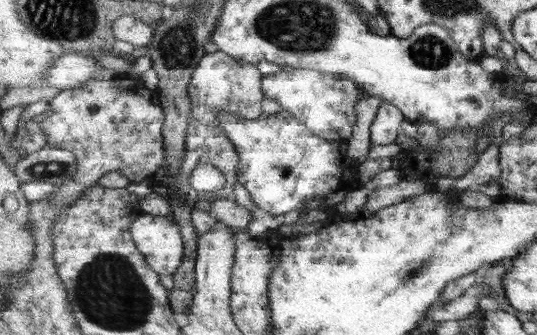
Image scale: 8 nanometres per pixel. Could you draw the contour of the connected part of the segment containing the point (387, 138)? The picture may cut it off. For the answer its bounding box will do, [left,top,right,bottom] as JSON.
[370,102,406,145]

